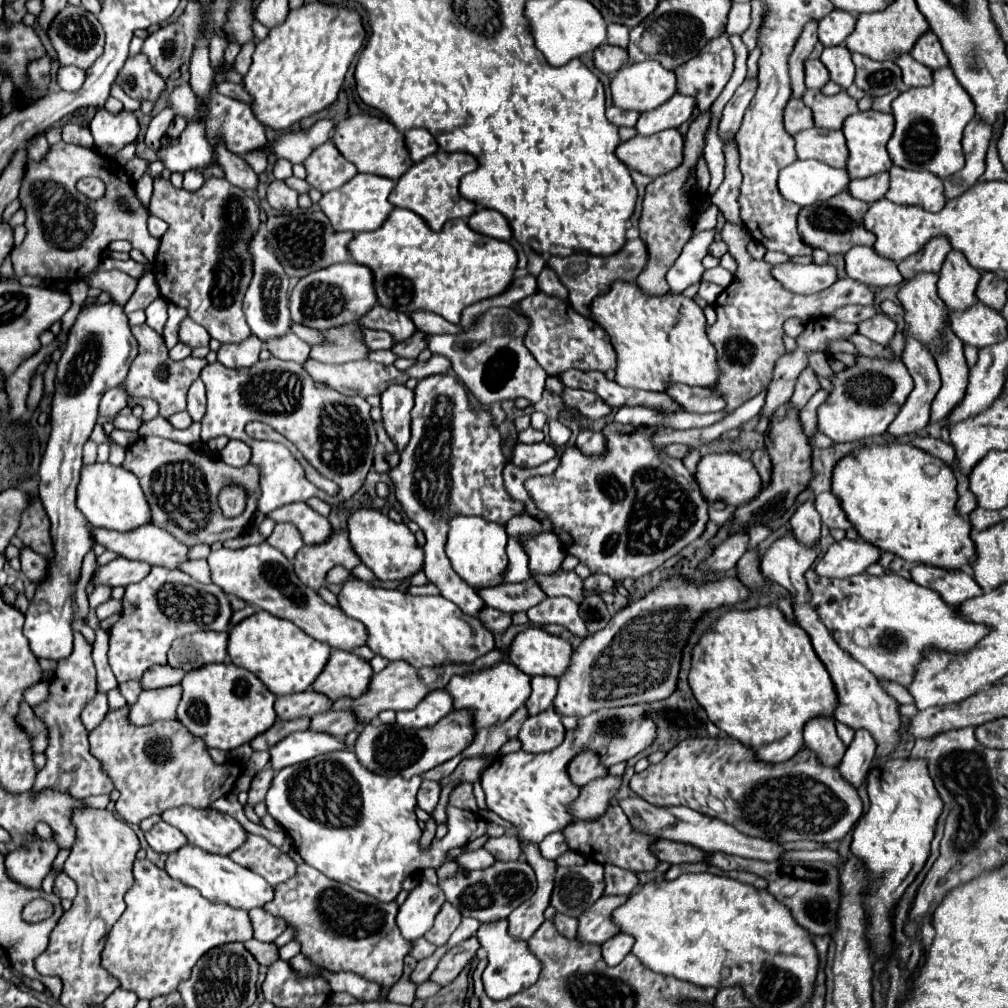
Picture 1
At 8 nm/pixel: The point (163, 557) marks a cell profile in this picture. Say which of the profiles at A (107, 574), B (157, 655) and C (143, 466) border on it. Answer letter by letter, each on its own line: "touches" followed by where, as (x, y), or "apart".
A: touches (136, 559)
B: touches (165, 567)
C: touches (170, 533)

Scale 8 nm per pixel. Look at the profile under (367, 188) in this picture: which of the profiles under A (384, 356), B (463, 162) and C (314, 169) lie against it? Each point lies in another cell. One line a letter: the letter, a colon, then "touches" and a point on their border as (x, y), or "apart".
A: apart
B: touches (389, 194)
C: touches (341, 186)

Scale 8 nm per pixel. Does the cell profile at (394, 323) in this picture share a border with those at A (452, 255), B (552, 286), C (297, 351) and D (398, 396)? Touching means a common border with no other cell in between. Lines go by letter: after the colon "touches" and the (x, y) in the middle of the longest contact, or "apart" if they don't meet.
A: touches (391, 308)
B: apart
C: apart
D: apart

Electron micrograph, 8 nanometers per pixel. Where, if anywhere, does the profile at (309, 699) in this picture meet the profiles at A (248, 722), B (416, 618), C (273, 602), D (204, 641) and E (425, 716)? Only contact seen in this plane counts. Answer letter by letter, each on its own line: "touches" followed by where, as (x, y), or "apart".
A: touches (274, 708)
B: apart
C: apart
D: apart
E: apart

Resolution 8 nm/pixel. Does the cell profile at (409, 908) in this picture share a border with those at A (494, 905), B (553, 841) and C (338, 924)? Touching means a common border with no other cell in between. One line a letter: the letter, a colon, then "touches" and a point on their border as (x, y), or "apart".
A: touches (443, 892)
B: apart
C: touches (399, 928)

